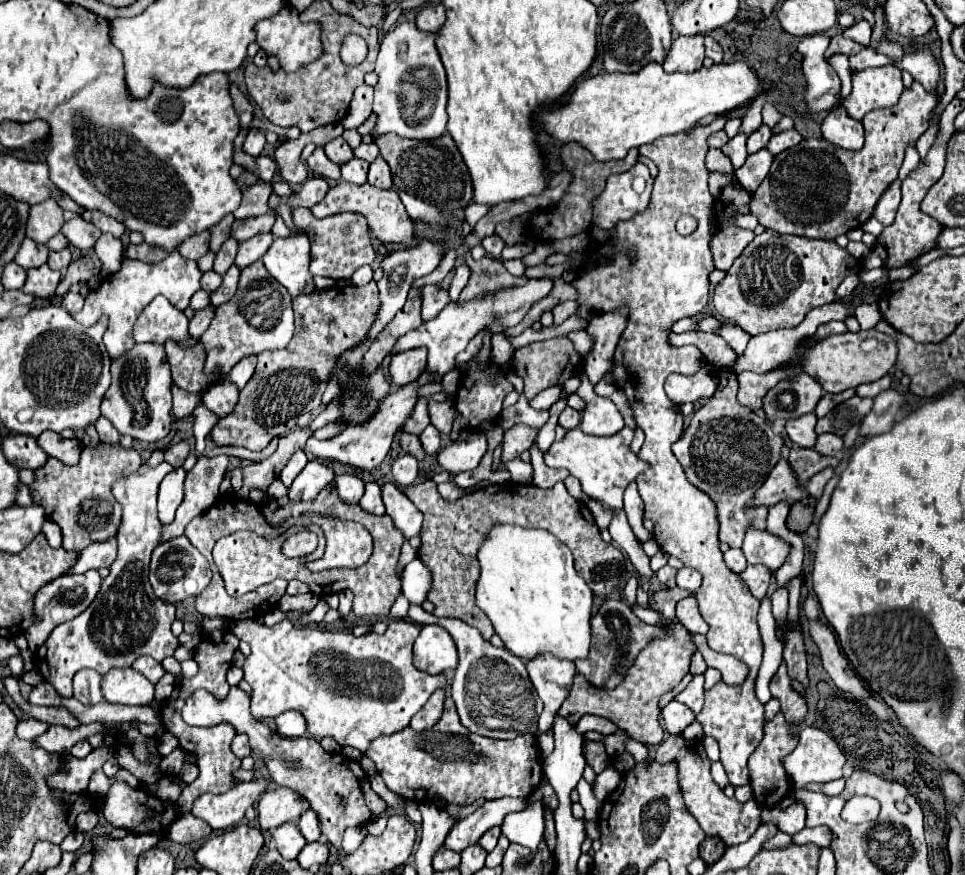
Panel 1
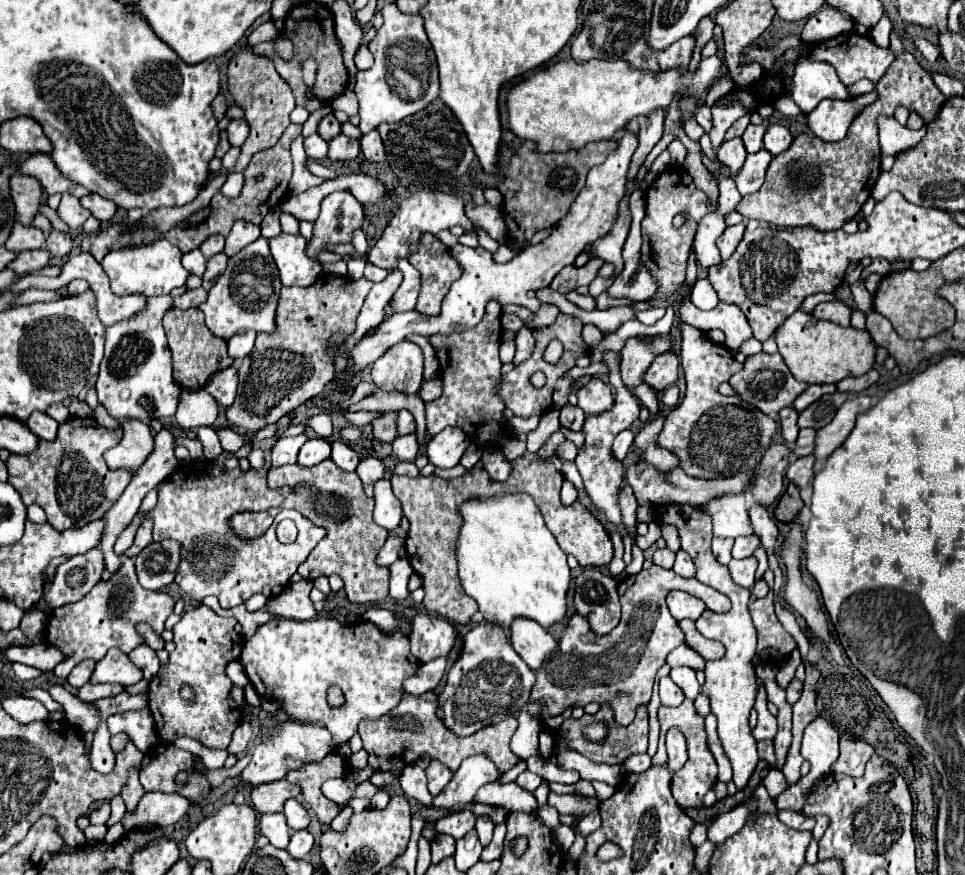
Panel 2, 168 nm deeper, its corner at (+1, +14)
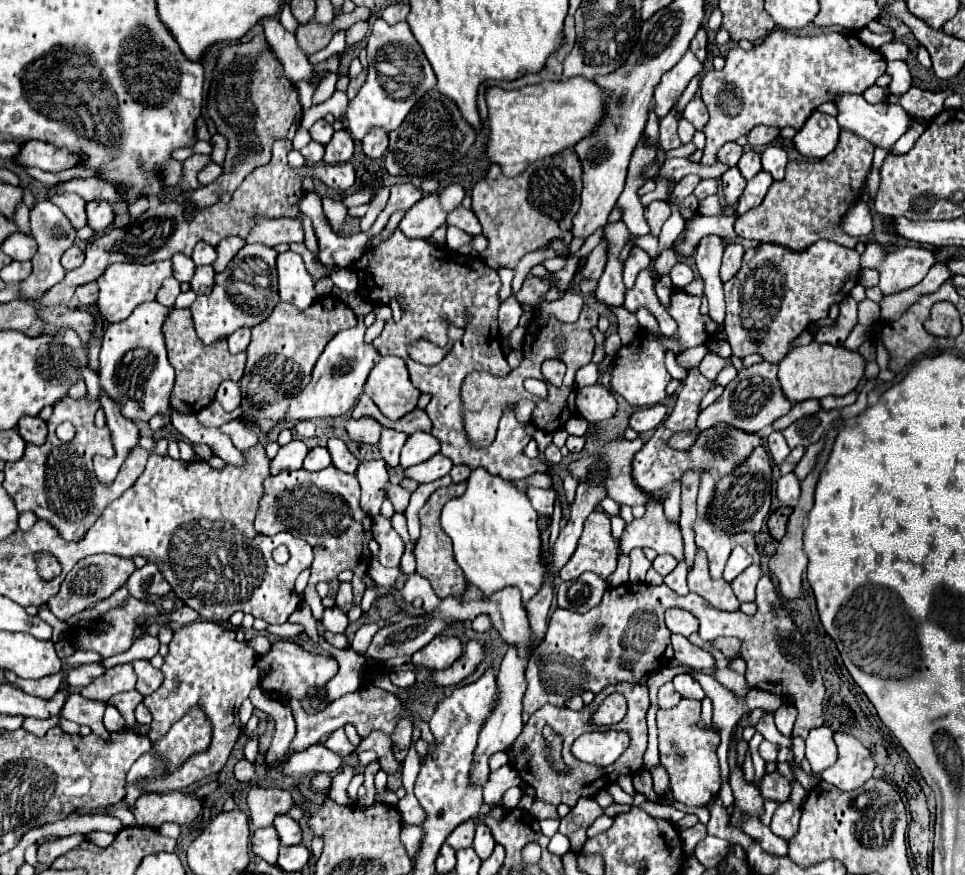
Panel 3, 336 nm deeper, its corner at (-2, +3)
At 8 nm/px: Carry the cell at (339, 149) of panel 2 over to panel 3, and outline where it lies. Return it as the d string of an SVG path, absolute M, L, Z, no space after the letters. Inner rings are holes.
M337 131L333 135L333 139L325 145L325 157L323 157L323 161L327 165L347 163L347 161L351 161L353 151L355 151L355 145L353 145L351 135L347 131Z

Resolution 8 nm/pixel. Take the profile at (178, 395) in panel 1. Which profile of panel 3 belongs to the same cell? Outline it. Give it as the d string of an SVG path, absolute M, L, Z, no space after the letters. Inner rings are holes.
M213 401L209 407L205 407L205 409L201 409L199 413L197 413L197 419L199 419L199 423L203 425L203 427L221 427L223 423L227 423L227 421L231 421L235 415L231 413L227 413L217 401Z

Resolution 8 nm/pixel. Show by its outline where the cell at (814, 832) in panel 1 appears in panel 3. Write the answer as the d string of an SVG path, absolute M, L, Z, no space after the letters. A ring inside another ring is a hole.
M781 803L781 807L775 811L771 819L771 831L783 839L791 839L799 831L799 815L801 811L791 803Z

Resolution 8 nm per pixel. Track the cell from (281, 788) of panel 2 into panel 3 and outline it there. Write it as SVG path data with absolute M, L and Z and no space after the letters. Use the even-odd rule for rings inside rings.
M253 787L247 795L249 817L253 827L271 827L275 817L293 807L291 791L277 787Z

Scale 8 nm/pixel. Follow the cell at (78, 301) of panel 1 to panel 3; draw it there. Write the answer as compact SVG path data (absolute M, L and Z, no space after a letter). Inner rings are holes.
M89 283L89 285L81 285L81 287L77 287L77 291L75 291L75 303L79 305L79 307L91 307L91 305L95 305L97 303L97 293L99 293L99 287L97 287L97 283Z

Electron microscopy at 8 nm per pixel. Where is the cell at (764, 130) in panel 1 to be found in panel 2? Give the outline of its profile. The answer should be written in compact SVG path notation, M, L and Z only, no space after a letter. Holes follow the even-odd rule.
M750 124L746 128L746 132L742 134L742 142L744 142L746 152L754 154L754 152L762 150L762 136L764 136L764 132L766 132L766 126L764 124L760 124L760 126L752 126Z

